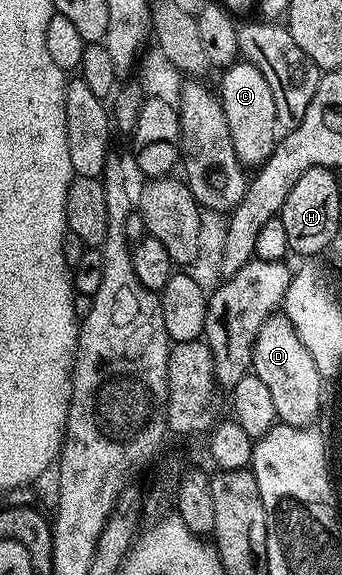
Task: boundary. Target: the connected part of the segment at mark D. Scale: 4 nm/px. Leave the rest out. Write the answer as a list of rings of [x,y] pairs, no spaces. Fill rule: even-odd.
[[[284,312],[270,314],[259,328],[253,345],[251,370],[271,391],[275,412],[284,425],[305,426],[314,421],[312,418],[321,410],[323,379],[319,376],[319,368],[315,368],[315,360],[311,360],[311,352],[303,348],[303,340],[299,340],[291,320],[287,320]]]

